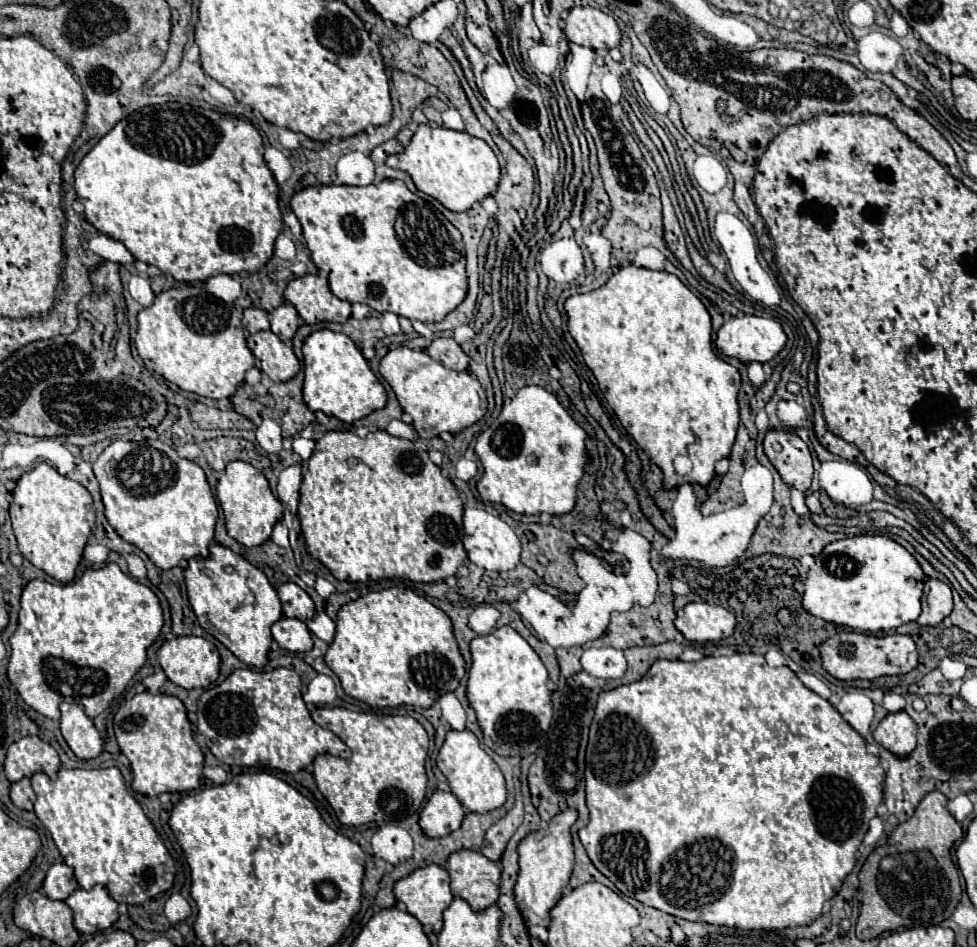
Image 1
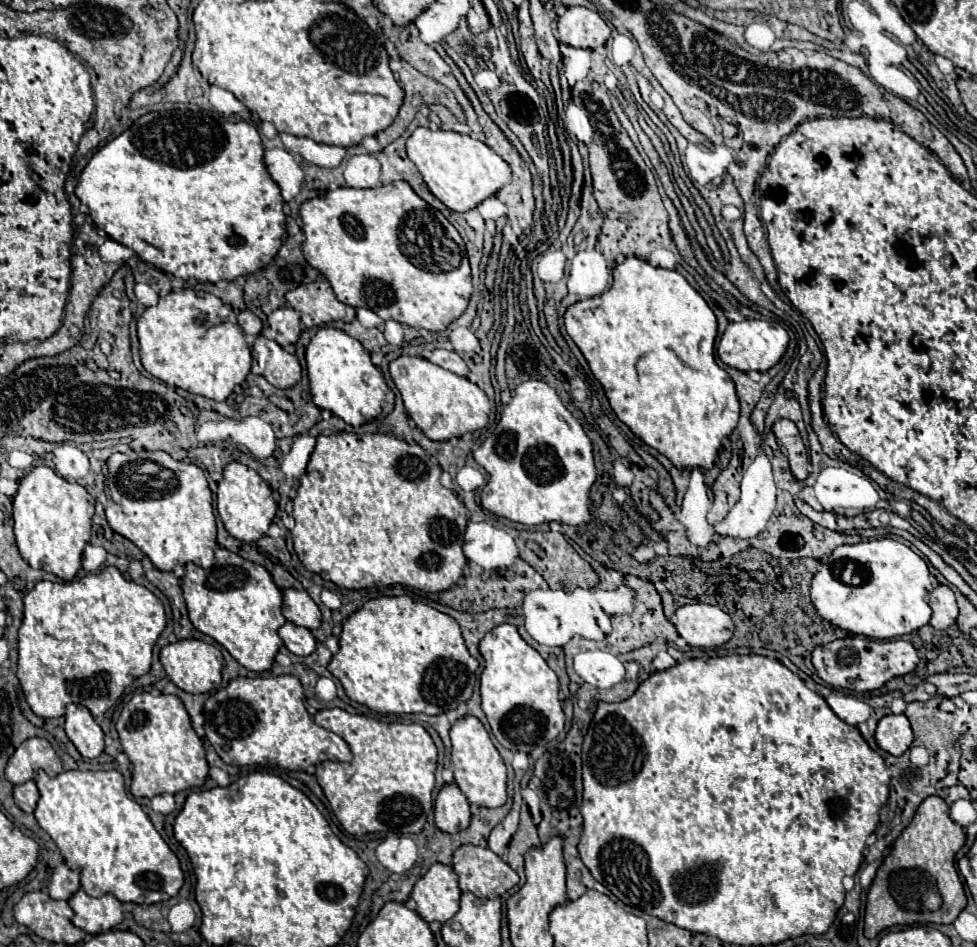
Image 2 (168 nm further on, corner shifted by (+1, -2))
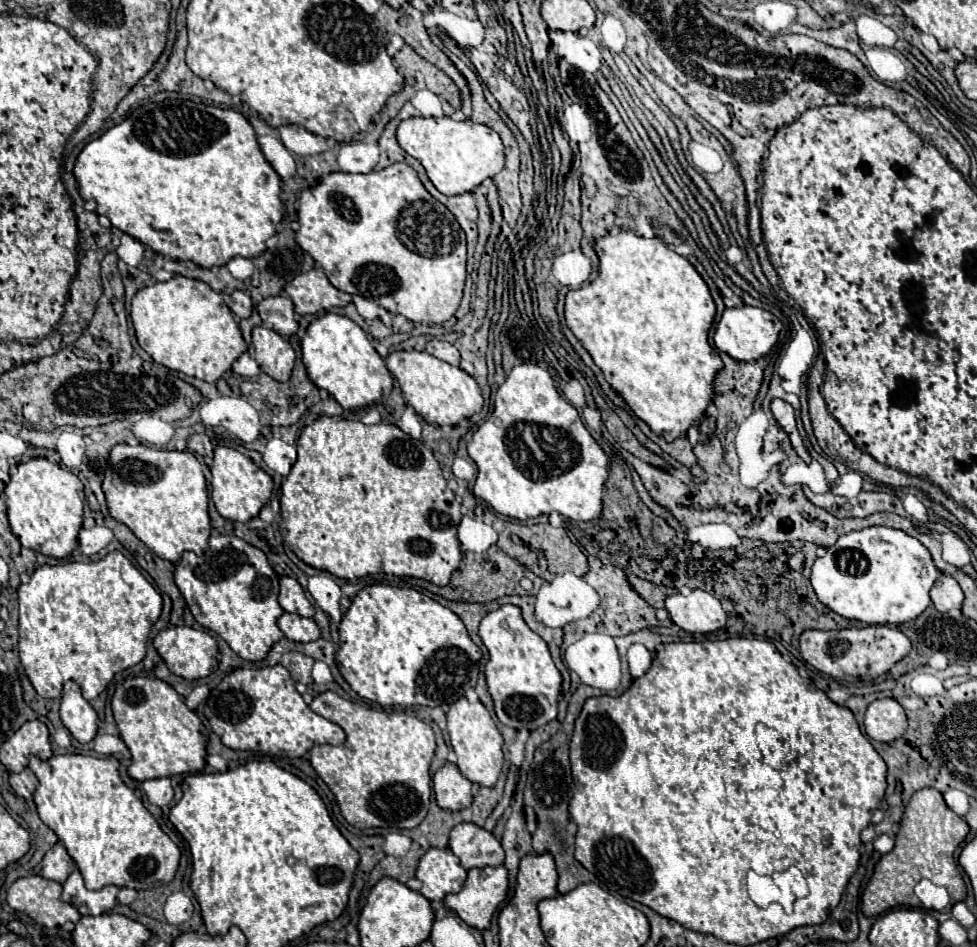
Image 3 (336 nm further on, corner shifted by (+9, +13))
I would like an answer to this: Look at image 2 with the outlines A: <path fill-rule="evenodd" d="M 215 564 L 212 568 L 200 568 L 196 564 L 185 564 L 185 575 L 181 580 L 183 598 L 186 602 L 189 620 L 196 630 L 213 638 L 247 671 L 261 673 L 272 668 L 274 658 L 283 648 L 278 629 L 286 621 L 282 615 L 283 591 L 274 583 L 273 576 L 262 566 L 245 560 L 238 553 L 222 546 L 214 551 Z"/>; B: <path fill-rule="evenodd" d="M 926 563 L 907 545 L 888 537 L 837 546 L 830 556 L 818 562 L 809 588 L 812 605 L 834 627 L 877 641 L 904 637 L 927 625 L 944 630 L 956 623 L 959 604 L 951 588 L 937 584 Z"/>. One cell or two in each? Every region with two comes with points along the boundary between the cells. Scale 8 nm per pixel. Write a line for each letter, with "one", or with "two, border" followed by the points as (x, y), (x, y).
A: one
B: two, border (937, 584), (925, 597), (927, 605), (931, 610), (931, 616), (928, 620), (929, 624)

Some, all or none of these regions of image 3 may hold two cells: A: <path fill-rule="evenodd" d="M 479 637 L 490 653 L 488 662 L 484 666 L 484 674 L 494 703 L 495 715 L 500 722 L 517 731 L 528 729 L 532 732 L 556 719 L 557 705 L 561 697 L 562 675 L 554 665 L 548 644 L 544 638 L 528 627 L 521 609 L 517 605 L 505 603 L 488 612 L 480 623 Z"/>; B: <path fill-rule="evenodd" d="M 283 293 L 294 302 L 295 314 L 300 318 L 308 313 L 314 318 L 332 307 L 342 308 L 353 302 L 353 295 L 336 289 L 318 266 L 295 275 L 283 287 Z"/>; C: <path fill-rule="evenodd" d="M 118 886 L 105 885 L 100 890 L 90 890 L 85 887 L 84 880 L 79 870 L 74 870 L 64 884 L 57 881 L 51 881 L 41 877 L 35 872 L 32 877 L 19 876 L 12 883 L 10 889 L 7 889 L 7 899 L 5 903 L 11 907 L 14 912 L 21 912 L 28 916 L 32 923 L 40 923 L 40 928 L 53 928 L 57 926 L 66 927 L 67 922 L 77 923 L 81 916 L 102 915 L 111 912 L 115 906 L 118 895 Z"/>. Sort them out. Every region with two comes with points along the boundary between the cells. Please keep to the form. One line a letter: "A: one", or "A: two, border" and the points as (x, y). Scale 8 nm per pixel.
A: one
B: one
C: two, border (62, 884), (60, 898), (71, 904), (81, 915)

